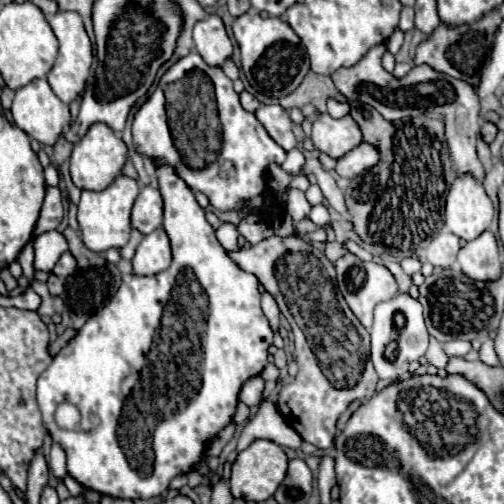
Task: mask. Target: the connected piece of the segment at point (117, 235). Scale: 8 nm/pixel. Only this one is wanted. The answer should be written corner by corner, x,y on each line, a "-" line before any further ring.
123,174
117,176
117,180
101,192
83,190
81,202
77,206
79,208
77,220
79,220
83,244
93,252
107,252
109,248
123,248
129,240
129,232
131,232
129,214
131,214
131,208
133,208
133,202
137,196
139,196
137,182
133,178
123,176

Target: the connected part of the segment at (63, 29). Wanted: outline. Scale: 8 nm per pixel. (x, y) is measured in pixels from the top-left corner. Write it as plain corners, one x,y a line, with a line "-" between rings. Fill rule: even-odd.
57,12
53,16
47,16
47,22
59,40
59,54
53,64
53,68
47,74
47,82
51,90
63,100
63,102
73,102
85,88
85,80
88,79
93,62
93,45
83,28
81,16
77,12

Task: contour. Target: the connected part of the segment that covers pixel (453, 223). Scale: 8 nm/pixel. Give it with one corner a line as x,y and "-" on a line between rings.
471,176
455,178
445,202
445,226
449,232
469,242
489,230
495,216
485,188

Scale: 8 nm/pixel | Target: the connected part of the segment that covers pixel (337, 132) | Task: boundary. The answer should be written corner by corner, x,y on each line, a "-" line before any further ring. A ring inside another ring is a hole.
327,112
319,114
319,118
315,120
311,138
315,148
329,154
331,158
345,156
363,140
361,130
351,116
335,120

